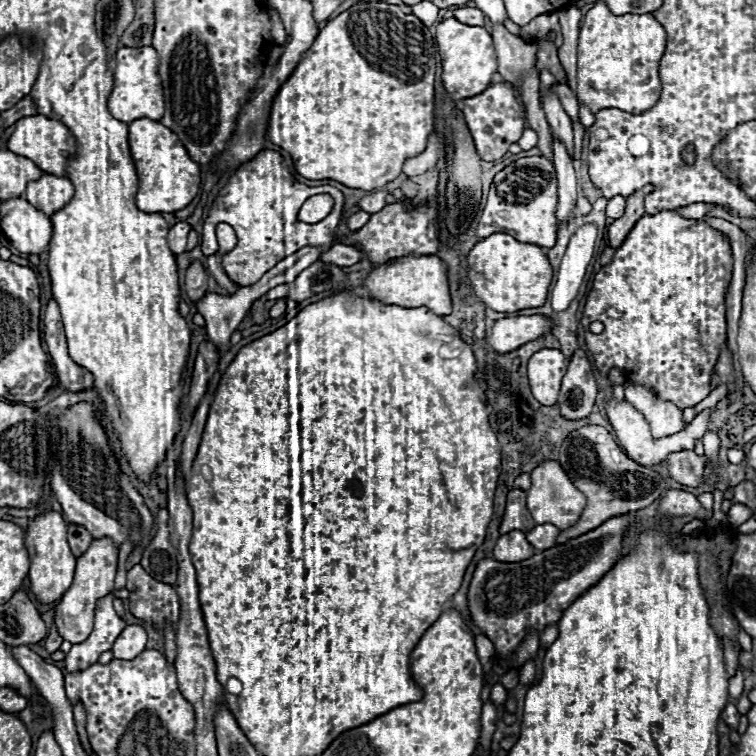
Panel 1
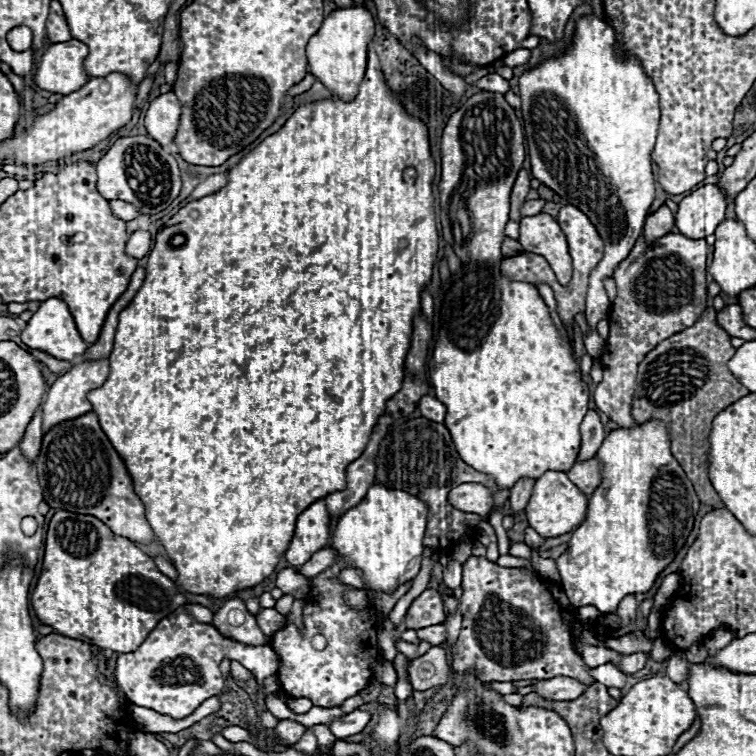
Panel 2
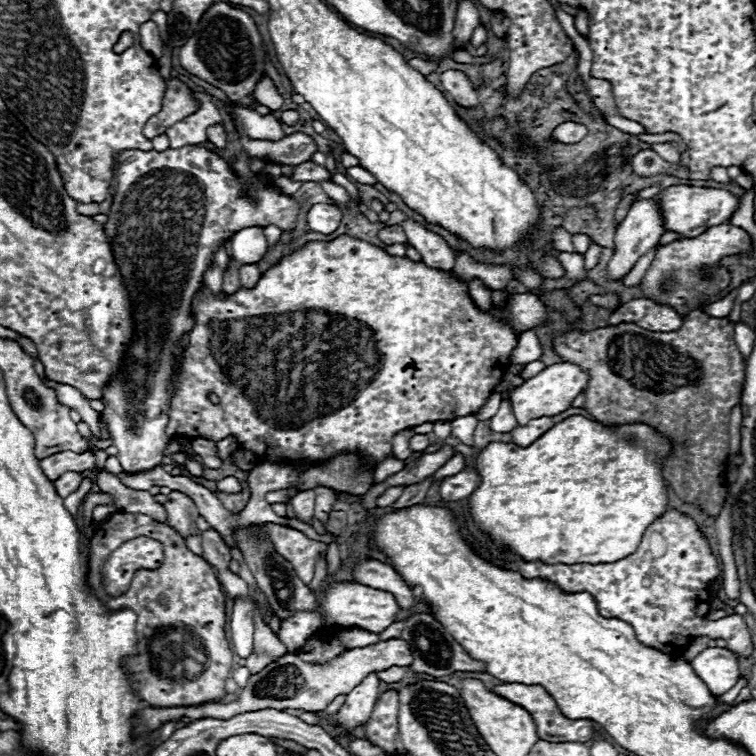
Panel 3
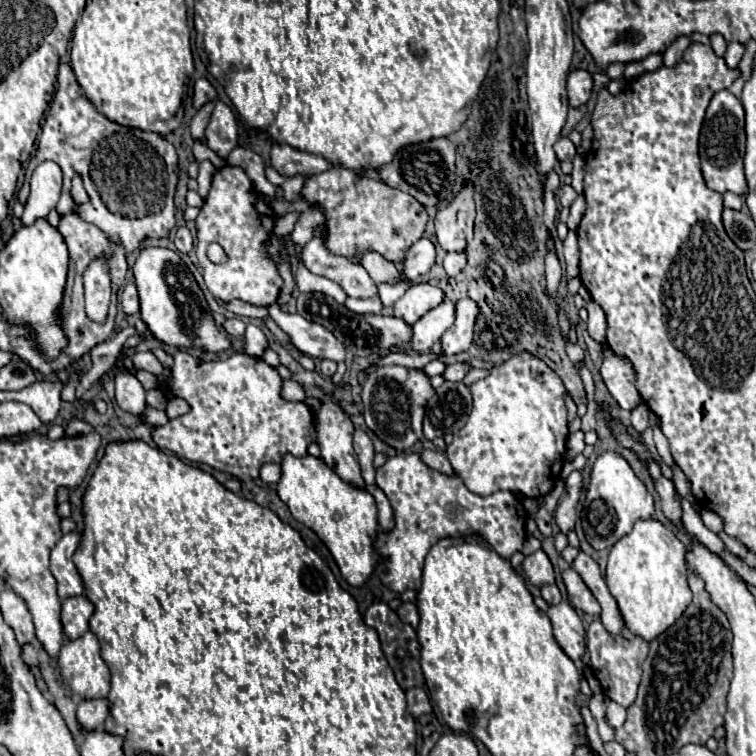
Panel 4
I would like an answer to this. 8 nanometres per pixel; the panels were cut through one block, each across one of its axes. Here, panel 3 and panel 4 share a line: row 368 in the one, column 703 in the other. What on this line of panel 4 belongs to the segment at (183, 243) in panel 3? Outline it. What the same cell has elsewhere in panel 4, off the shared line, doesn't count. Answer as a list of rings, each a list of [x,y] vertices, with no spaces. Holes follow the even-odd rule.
[[[720,90],[712,96],[710,100],[710,106],[706,110],[706,118],[704,118],[704,126],[702,126],[702,132],[700,132],[700,160],[702,160],[702,174],[704,174],[704,180],[706,180],[706,186],[724,194],[724,192],[734,192],[734,194],[746,194],[748,186],[746,186],[746,178],[744,178],[744,142],[746,142],[746,136],[744,136],[744,108],[742,108],[742,102],[740,98],[736,98],[732,92],[728,90]]]

